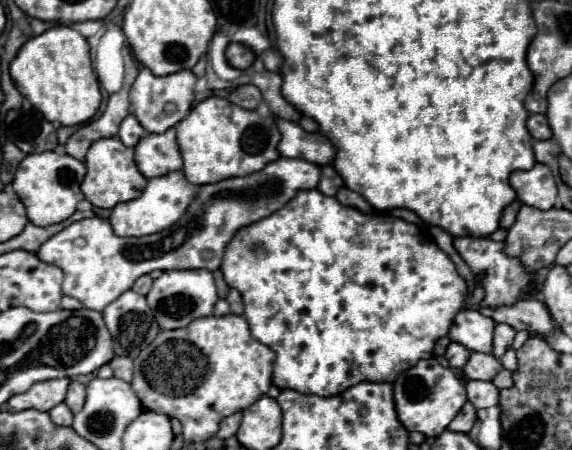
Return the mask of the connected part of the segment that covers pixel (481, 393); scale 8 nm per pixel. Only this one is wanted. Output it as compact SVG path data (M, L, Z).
M467 381L465 383L469 401L477 407L493 407L499 403L499 389L491 381Z

